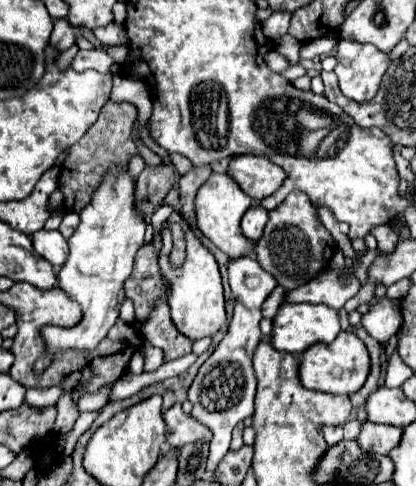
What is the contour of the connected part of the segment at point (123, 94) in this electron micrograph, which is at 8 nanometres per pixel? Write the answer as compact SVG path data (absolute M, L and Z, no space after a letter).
M114 76L114 86L110 93L110 100L113 102L134 102L138 106L138 132L136 138L142 142L142 128L146 126L150 112L152 112L152 102L150 102L150 92L144 82L130 80L126 76Z

